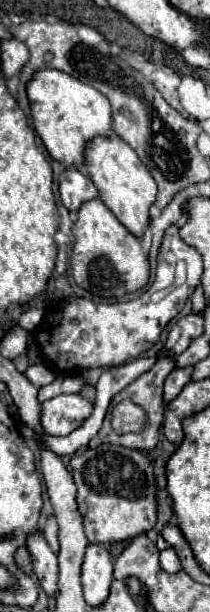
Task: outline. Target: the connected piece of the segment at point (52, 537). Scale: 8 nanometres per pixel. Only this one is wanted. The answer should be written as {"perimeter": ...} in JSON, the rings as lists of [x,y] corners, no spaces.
{"perimeter":[[[48,517],[46,529],[44,529],[44,537],[46,537],[48,545],[52,547],[52,551],[58,553],[58,525],[56,525],[56,519],[54,517]]]}

